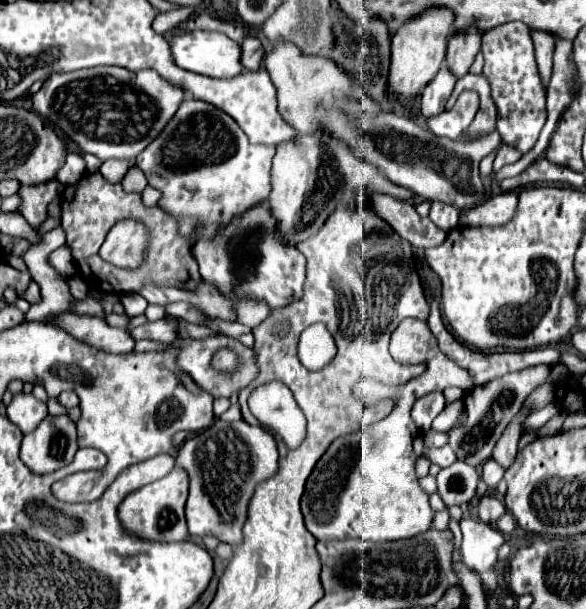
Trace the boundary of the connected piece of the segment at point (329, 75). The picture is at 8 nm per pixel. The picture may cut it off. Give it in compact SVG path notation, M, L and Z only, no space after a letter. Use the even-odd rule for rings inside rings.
M286 39L270 45L264 67L278 89L278 111L282 119L298 133L312 133L316 127L324 125L336 139L344 139L362 161L374 163L392 183L406 187L428 201L456 205L458 209L470 209L484 201L478 163L500 147L502 139L497 130L474 143L438 137L426 127L418 127L406 115L386 113L386 107L368 99L362 87L350 75L340 71L332 59L304 55Z

